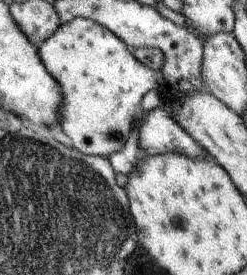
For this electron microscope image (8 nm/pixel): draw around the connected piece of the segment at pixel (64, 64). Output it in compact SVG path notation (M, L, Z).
M77 17L69 22L62 23L62 25L45 42L43 42L42 46L39 47L39 52L46 69L62 86L64 104L60 109L60 115L62 118L58 124L61 125L63 132L71 138L74 148L78 151L82 151L84 155L99 155L107 159L110 154L113 154L113 152L121 150L123 144L129 140L129 134L131 134L135 120L141 115L141 99L147 94L147 92L149 92L149 90L153 90L153 88L160 89L163 86L164 72L161 69L151 69L135 59L133 52L129 49L126 43L118 37L118 35L112 30L109 30L106 26L103 26L101 23L95 22L93 19Z

